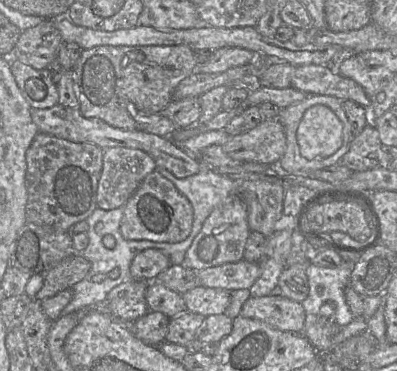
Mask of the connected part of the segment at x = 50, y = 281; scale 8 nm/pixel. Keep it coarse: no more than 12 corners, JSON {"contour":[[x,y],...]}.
{"contour":[[81,254],[44,275],[42,301],[85,279],[91,263]]}

